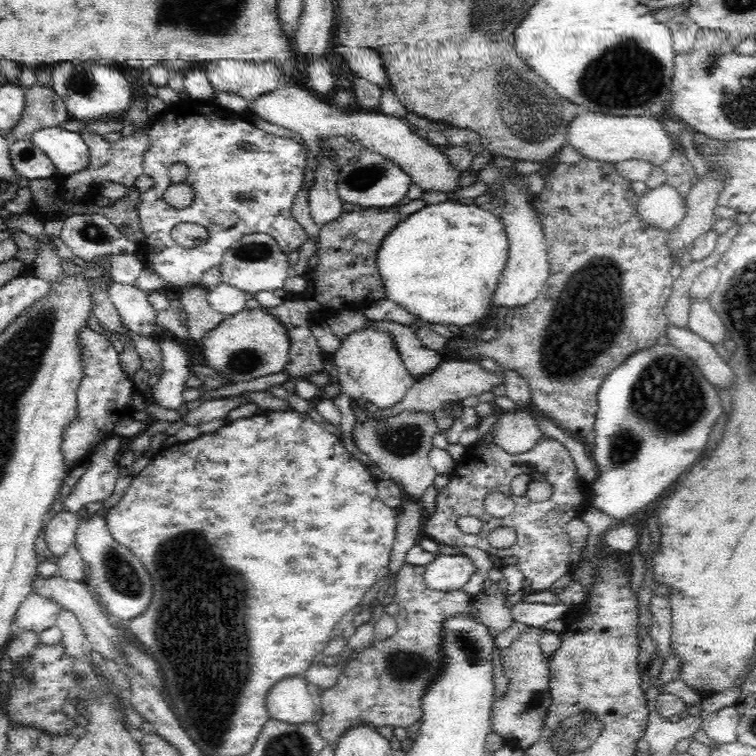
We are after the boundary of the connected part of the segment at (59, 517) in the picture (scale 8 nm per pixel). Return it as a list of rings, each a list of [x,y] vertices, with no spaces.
[[[61,511],[48,518],[45,529],[46,543],[53,558],[60,558],[74,543],[79,518],[76,513]]]

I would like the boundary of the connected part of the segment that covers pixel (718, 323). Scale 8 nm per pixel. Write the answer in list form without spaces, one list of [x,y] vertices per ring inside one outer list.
[[[694,299],[690,303],[688,328],[706,342],[716,344],[726,339],[726,329],[709,299]]]

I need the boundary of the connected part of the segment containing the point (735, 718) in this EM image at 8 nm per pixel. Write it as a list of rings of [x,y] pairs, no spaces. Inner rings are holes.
[[[735,705],[717,710],[703,719],[702,729],[713,742],[732,744],[736,742],[736,728],[740,720]]]

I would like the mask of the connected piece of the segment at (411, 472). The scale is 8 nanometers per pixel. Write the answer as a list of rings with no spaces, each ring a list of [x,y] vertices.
[[[402,411],[390,418],[367,418],[363,423],[354,425],[353,438],[356,446],[368,455],[368,458],[379,466],[390,480],[400,485],[408,496],[421,502],[426,488],[434,484],[438,472],[430,464],[428,452],[432,446],[432,438],[438,434],[438,423],[431,412]]]

